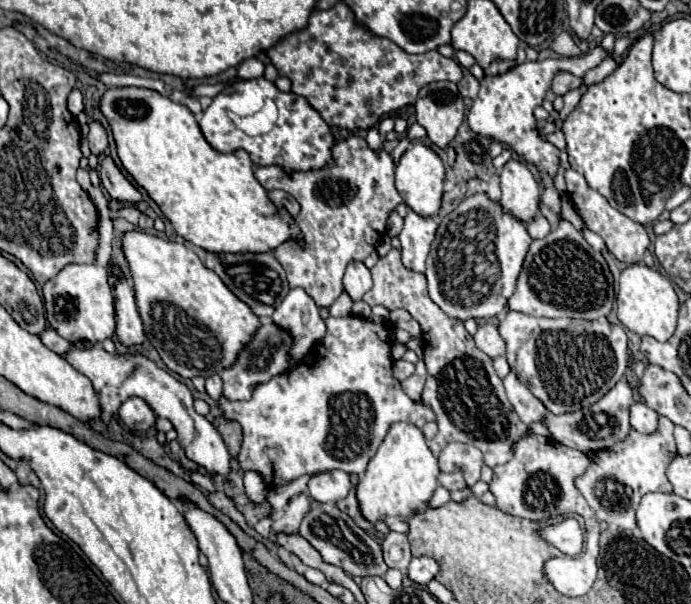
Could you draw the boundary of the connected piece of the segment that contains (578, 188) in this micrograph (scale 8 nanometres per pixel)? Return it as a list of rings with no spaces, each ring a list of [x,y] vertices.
[[[566,169],[564,171],[564,179],[566,179],[566,187],[568,187],[568,197],[570,201],[574,203],[574,209],[576,213],[580,215],[580,219],[584,221],[584,225],[594,231],[596,235],[600,235],[604,241],[606,241],[606,247],[608,251],[622,263],[640,263],[642,257],[644,257],[644,251],[648,249],[650,245],[650,239],[648,239],[648,233],[646,229],[640,225],[640,223],[634,223],[632,219],[628,219],[626,215],[614,211],[614,207],[610,207],[610,203],[594,189],[588,187],[586,179],[576,173],[574,169]]]

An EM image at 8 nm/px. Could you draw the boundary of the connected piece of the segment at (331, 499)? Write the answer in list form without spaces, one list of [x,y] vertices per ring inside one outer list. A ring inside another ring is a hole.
[[[346,471],[318,473],[308,483],[308,493],[320,503],[336,503],[350,491],[350,475]]]

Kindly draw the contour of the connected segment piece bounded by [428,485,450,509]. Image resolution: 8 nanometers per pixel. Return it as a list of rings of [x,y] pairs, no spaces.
[[[440,485],[436,491],[434,491],[434,497],[428,501],[428,507],[432,507],[432,509],[436,509],[436,507],[442,507],[442,505],[446,505],[450,501],[450,493]]]

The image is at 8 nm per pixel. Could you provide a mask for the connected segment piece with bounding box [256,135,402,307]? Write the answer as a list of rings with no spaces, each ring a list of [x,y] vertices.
[[[352,135],[350,139],[338,141],[332,155],[334,155],[334,167],[322,171],[308,171],[308,173],[298,171],[294,175],[286,175],[286,171],[282,171],[280,167],[256,169],[256,179],[266,191],[282,189],[300,203],[300,213],[296,215],[294,223],[298,225],[302,239],[284,241],[280,247],[274,249],[274,257],[282,263],[290,287],[292,289],[302,287],[318,303],[318,307],[330,307],[340,297],[340,293],[344,291],[342,277],[346,265],[352,261],[364,261],[376,249],[382,233],[386,231],[386,221],[390,211],[402,203],[402,197],[394,187],[394,163],[390,161],[390,155],[384,149],[372,151],[362,137]]]

